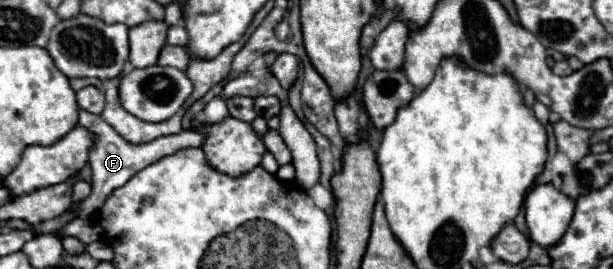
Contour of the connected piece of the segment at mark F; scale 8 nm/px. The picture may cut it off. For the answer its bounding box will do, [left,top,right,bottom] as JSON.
[34,111,206,233]

